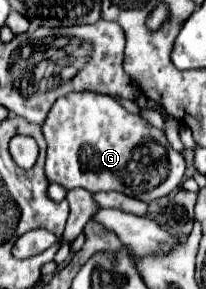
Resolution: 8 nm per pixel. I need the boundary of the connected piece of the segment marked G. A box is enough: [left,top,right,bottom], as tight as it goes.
[41,92,185,202]

